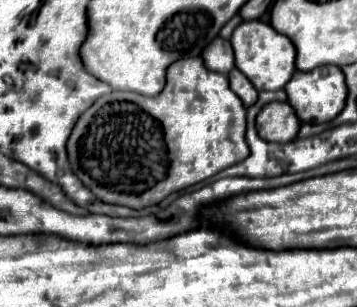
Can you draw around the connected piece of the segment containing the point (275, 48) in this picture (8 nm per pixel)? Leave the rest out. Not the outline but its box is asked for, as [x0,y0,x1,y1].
[232,21,296,91]

